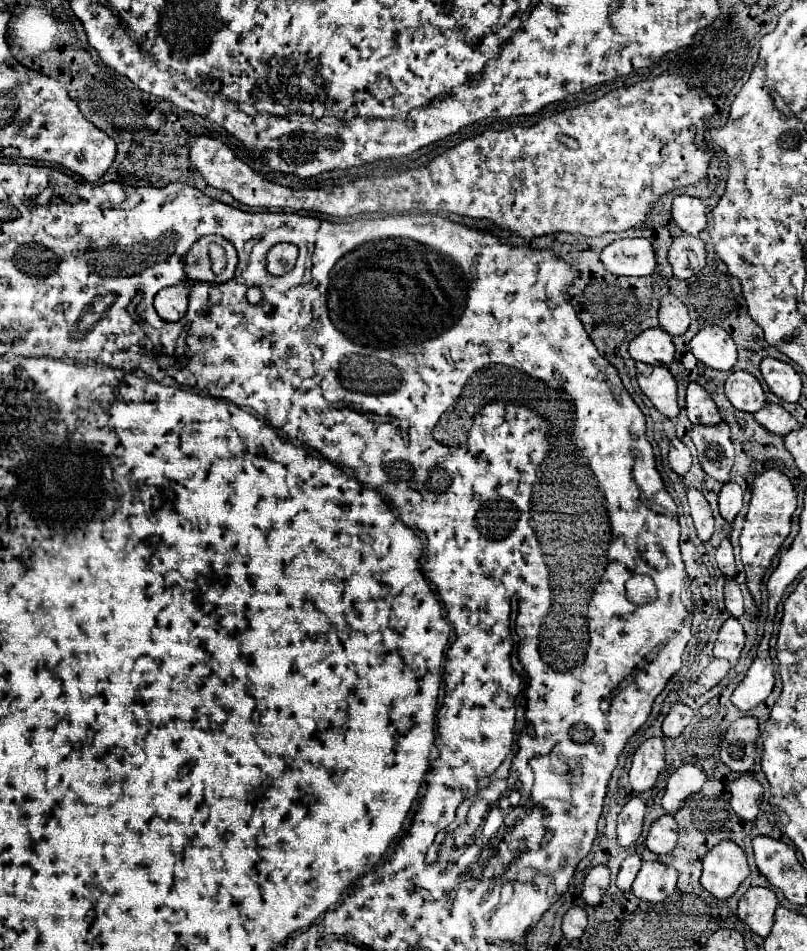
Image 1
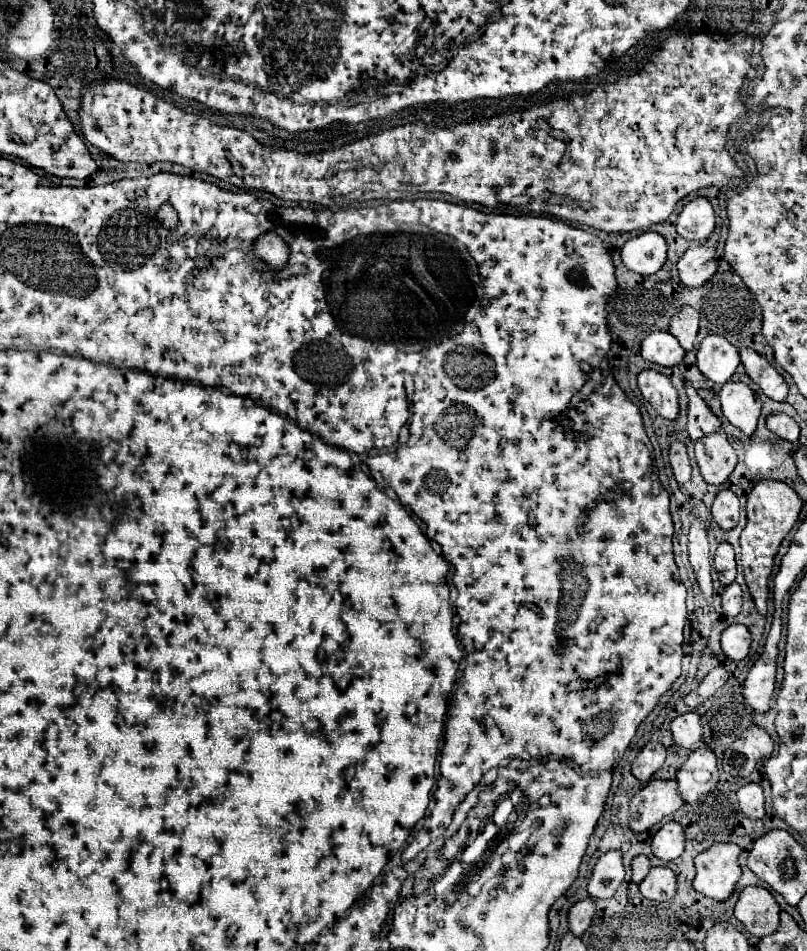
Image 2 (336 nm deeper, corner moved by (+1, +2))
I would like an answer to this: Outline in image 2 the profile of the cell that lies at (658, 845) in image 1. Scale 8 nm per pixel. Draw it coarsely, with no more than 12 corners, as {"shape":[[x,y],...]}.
{"shape":[[670,821],[652,837],[652,853],[674,861],[684,851],[684,829]]}

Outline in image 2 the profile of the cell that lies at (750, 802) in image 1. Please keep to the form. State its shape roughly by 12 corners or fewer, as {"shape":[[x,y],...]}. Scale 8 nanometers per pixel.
{"shape":[[758,783],[738,789],[748,819],[764,817],[764,793]]}

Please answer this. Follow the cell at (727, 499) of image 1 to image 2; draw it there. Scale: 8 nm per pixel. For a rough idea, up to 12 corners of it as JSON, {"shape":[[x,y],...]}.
{"shape":[[722,489],[712,503],[720,529],[738,523],[738,497]]}

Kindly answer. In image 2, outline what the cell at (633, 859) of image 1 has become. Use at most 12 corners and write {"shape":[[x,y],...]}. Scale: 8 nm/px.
{"shape":[[646,855],[634,857],[632,881],[640,881],[650,871]]}

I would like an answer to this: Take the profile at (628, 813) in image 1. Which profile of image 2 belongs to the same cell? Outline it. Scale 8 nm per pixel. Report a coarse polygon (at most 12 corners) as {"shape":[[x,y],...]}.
{"shape":[[652,779],[630,799],[628,821],[644,833],[678,811],[676,781]]}

